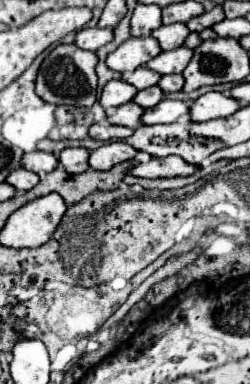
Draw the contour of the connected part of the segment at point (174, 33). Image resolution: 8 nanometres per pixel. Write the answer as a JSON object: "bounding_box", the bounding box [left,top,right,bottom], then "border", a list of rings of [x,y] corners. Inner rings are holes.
{"bounding_box":[151,23,189,51],"border":[[[171,23],[171,25],[161,25],[151,33],[163,51],[171,51],[175,47],[183,45],[183,39],[189,35],[185,23]]]}

